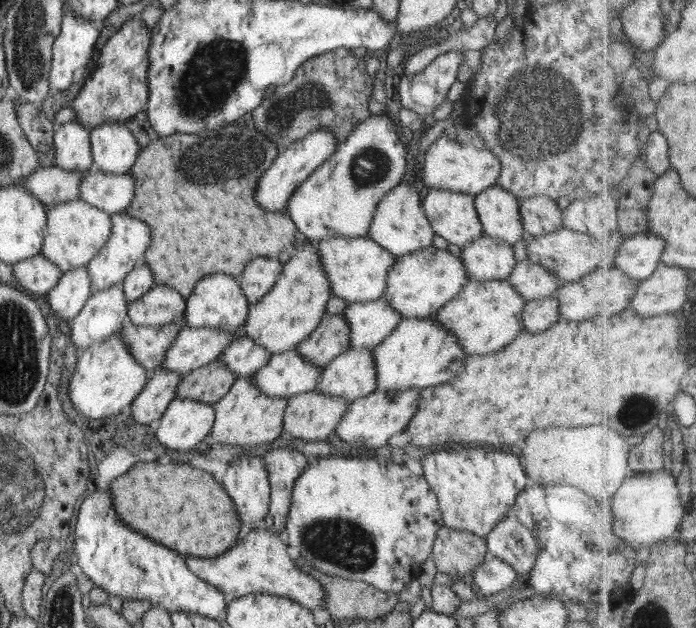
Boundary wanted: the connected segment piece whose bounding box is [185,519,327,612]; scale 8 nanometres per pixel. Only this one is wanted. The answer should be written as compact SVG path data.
M268 519L258 520L254 528L245 532L240 540L222 555L213 558L194 558L194 556L186 556L185 564L187 565L187 569L193 574L206 580L209 584L216 586L225 595L228 603L233 599L247 595L264 594L297 602L299 606L306 608L310 612L322 610L325 606L324 601L327 592L325 592L322 584L319 584L309 575L301 572L294 560L288 555L287 544L283 534L277 534L272 530L269 527Z

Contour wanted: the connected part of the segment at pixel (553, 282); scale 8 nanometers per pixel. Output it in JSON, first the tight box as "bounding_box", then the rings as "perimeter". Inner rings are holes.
{"bounding_box":[507,259,560,301],"perimeter":[[[524,259],[518,261],[507,278],[512,288],[526,301],[548,298],[560,288],[558,274],[548,272],[542,264]]]}

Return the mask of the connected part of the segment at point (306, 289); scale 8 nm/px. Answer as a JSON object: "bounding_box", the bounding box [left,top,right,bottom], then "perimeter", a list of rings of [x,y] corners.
{"bounding_box":[244,239,330,355],"perimeter":[[[307,239],[300,248],[296,248],[292,258],[283,263],[282,274],[269,292],[250,305],[244,334],[272,355],[297,349],[320,324],[330,297],[330,282],[322,272],[318,248],[313,240]]]}

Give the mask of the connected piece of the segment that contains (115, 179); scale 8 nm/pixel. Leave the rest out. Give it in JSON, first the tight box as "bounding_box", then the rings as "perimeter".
{"bounding_box":[78,169,134,216],"perimeter":[[[92,169],[80,181],[78,200],[112,216],[130,207],[134,199],[134,178],[132,174],[108,174]]]}

